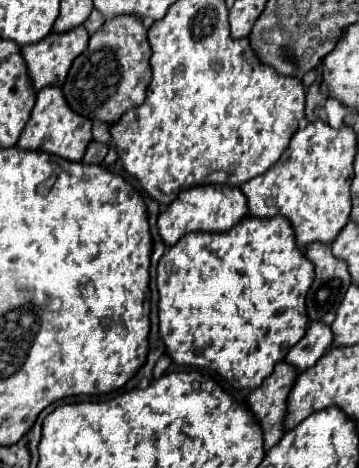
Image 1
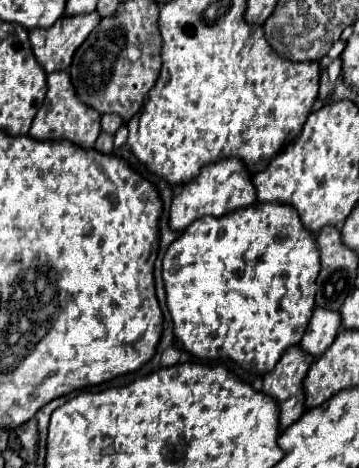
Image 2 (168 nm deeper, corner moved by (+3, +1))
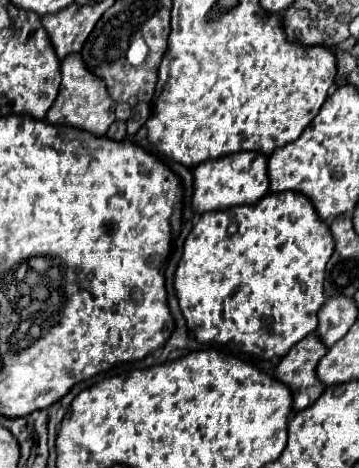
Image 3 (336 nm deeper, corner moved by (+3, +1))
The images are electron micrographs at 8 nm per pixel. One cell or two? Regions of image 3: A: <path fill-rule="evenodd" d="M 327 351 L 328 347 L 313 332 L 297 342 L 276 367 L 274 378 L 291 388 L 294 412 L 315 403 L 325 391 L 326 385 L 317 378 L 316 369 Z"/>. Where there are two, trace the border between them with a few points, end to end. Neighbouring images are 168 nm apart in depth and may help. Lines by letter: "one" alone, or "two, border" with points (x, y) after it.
A: one

